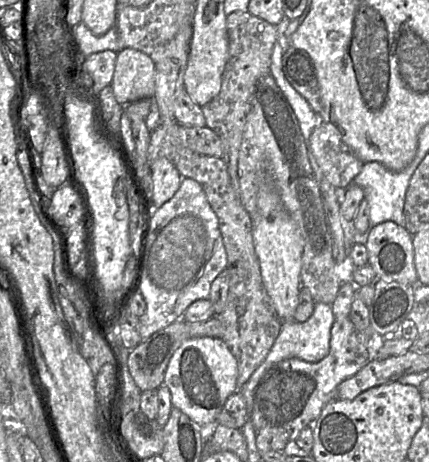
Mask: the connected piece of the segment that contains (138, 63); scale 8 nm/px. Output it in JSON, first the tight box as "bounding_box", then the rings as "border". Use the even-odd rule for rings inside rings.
{"bounding_box":[111,48,155,103],"border":[[[124,48],[117,53],[111,82],[118,103],[151,98],[155,93],[155,62],[144,52]]]}

